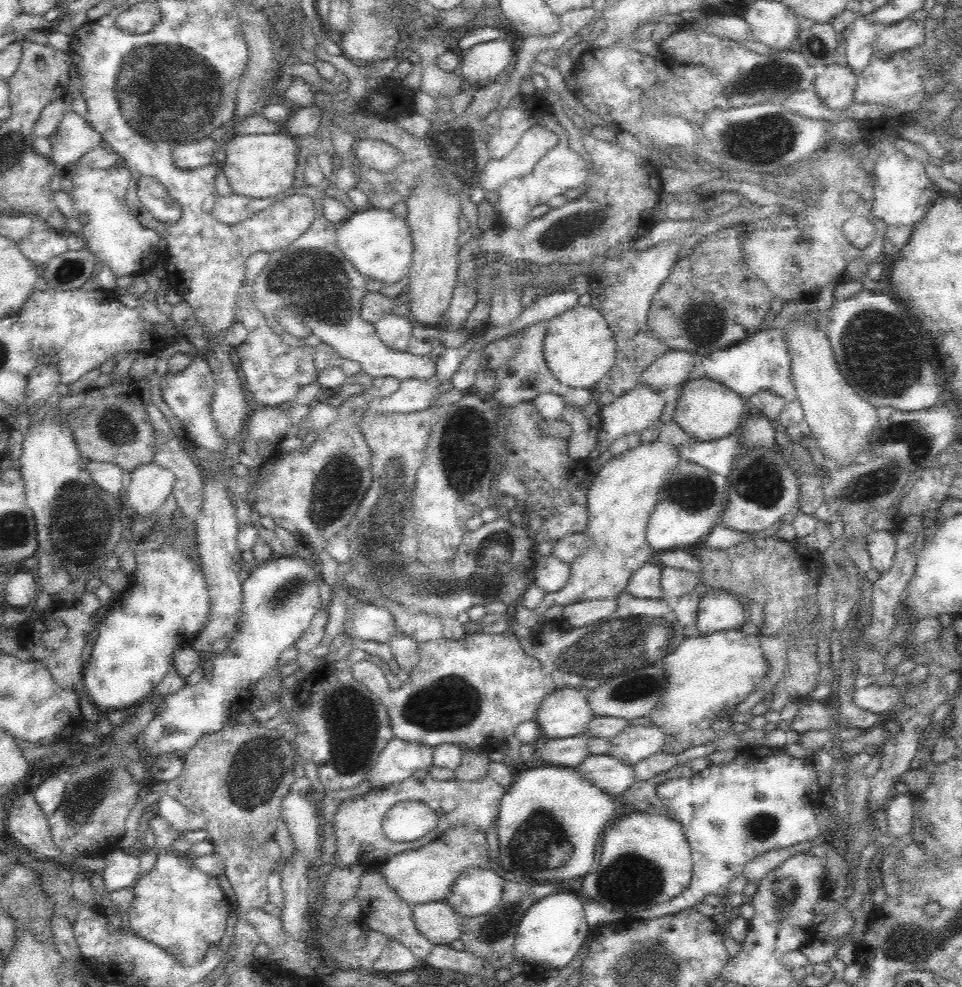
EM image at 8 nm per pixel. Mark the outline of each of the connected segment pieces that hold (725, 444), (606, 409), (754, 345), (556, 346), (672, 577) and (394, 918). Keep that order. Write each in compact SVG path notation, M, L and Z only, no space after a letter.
M737 433L712 442L698 442L696 444L684 444L676 447L680 459L698 463L709 472L728 476L734 464L734 458L738 456L741 446L738 446Z
M640 383L633 390L618 397L612 404L608 404L601 408L602 428L598 434L598 442L594 445L589 457L595 459L606 452L616 443L616 440L626 437L627 435L640 435L644 430L655 427L659 421L660 415L663 413L665 401L656 391L648 388L645 384Z
M778 329L758 330L727 349L715 350L699 357L698 363L704 366L706 377L723 384L740 397L750 399L762 390L770 390L782 397L795 393L791 381L791 358L787 342L784 340L784 333Z
M578 303L574 308L551 318L544 339L544 358L552 374L572 388L590 389L613 366L616 358L616 339L604 315L591 305Z
M663 567L660 584L664 589L664 600L673 607L677 598L683 594L700 589L700 575L698 571L690 571L674 567Z
M369 870L364 874L358 893L356 894L356 901L360 904L362 920L372 930L402 943L404 947L408 947L408 951L412 952L412 955L416 957L419 963L423 963L430 956L434 945L422 936L418 932L416 925L414 925L412 910L414 910L416 905L400 899L396 895L396 892L388 887L386 879L384 879L384 876L380 872L373 873Z

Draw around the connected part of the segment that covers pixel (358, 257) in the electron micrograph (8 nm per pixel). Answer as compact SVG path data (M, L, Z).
M359 210L337 230L337 245L353 267L367 278L384 284L400 282L408 276L413 242L404 216L394 216L390 210Z

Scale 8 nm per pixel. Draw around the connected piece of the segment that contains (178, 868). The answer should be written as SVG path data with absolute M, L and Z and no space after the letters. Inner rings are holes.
M169 845L156 853L152 870L141 874L133 885L134 898L127 911L130 927L137 936L167 951L176 962L194 966L213 945L219 946L233 901L224 895L218 878L196 867L195 856L188 854L182 858Z

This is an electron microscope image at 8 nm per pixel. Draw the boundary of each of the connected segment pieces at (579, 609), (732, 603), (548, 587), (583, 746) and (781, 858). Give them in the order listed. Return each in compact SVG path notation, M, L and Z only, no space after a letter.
M618 597L592 599L564 606L562 618L570 626L580 628L587 624L608 618L616 612Z
M701 589L698 620L694 634L709 635L728 630L741 630L746 622L745 604L737 595L724 589Z
M538 555L533 566L533 584L545 594L562 590L570 576L570 565L554 555Z
M580 734L566 738L548 738L540 736L535 742L535 753L540 760L566 768L576 768L589 754L587 738L591 734Z
M800 842L792 846L784 847L778 850L769 850L762 854L757 854L752 860L744 865L742 876L746 878L749 884L759 883L764 875L770 873L779 864L782 864L787 858L798 854L799 852L810 851L811 842Z

